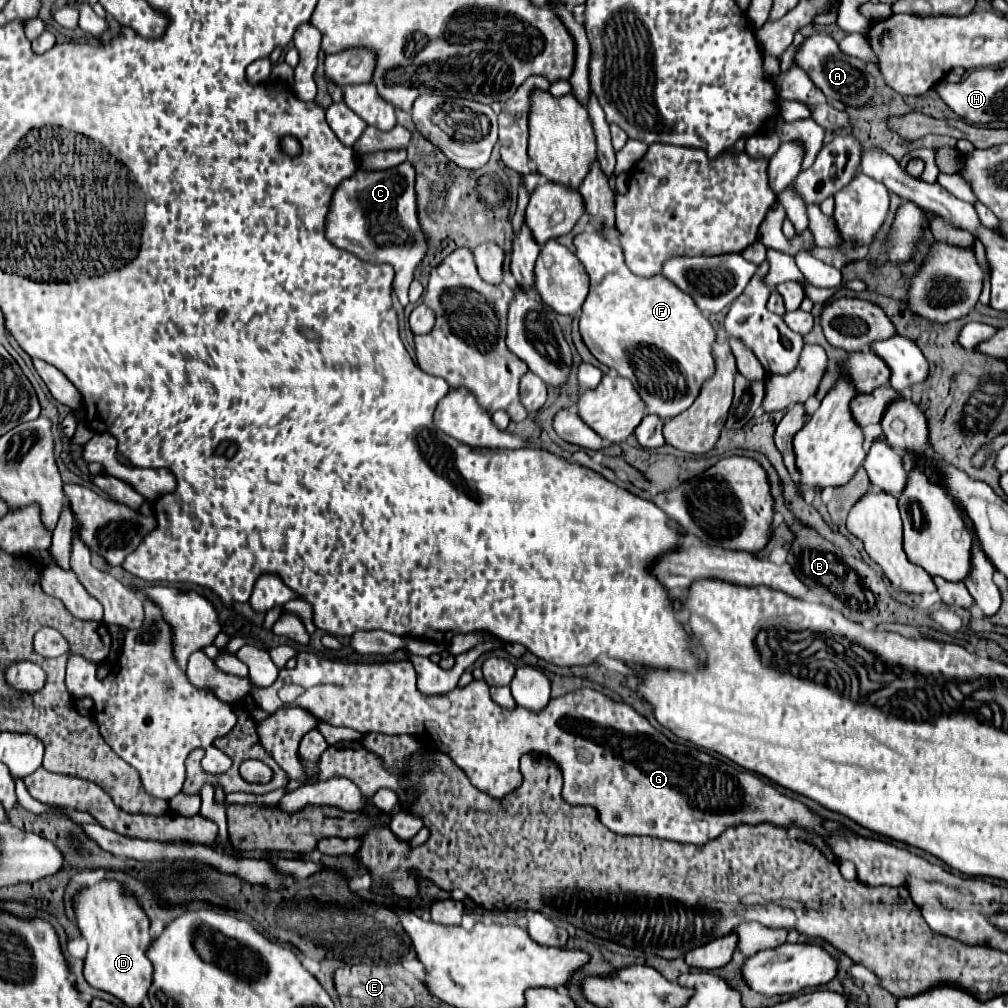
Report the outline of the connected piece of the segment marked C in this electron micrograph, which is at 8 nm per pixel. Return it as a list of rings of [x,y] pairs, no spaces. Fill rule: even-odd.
[[[408,161],[386,171],[360,169],[352,179],[342,181],[336,189],[326,221],[326,239],[332,245],[354,253],[366,263],[388,263],[394,267],[392,287],[404,307],[408,305],[408,287],[414,279],[414,271],[430,247],[430,241],[418,221],[414,181],[416,171]]]

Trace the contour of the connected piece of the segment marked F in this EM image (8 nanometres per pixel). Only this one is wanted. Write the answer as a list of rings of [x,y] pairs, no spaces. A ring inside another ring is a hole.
[[[584,231],[574,239],[574,245],[576,245],[576,257],[582,261],[582,265],[590,275],[590,293],[580,313],[580,333],[590,353],[600,363],[614,369],[620,377],[632,381],[640,399],[646,403],[648,413],[654,413],[662,421],[668,421],[678,413],[686,411],[698,397],[704,381],[710,379],[716,371],[712,357],[716,331],[712,323],[702,315],[694,299],[684,291],[678,291],[678,287],[674,287],[674,283],[670,283],[666,277],[634,275],[624,263],[620,245],[610,243],[596,231]]]

